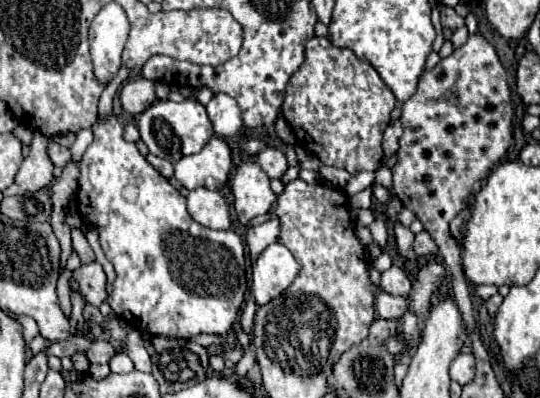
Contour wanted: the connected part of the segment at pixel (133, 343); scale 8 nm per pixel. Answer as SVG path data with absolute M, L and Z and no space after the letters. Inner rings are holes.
M131 330L127 340L125 340L125 344L127 344L127 354L133 360L135 368L141 370L141 372L151 372L151 358L149 358L145 346L143 346L141 332L139 330Z

